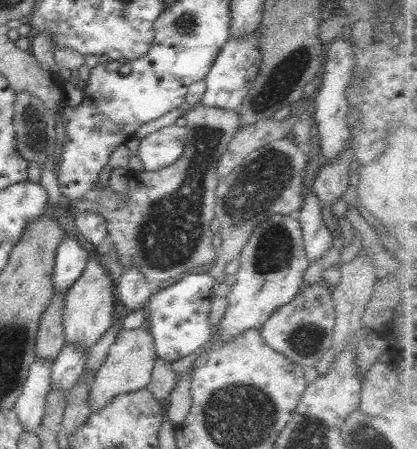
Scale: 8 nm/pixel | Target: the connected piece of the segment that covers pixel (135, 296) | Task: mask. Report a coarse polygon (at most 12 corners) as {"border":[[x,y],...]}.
{"border":[[135,266],[114,286],[115,299],[132,312],[146,309],[150,283]]}

